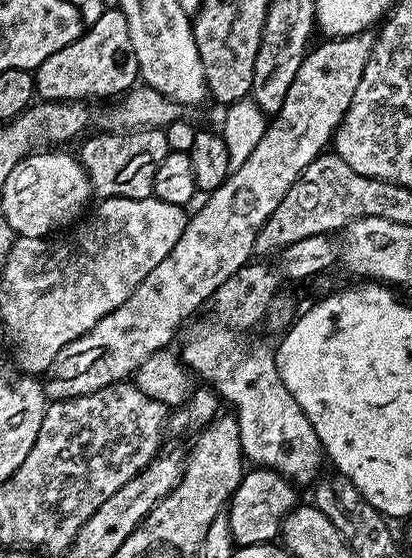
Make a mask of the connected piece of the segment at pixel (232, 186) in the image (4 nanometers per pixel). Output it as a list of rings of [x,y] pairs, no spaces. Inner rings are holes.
[[[370,32],[352,34],[347,38],[331,38],[322,40],[318,47],[315,45],[307,53],[300,64],[300,72],[296,72],[296,80],[292,80],[292,88],[288,88],[288,96],[284,96],[284,104],[280,104],[280,112],[269,119],[266,131],[251,156],[239,169],[230,172],[220,188],[209,191],[207,204],[200,212],[189,215],[180,240],[176,240],[176,248],[172,248],[172,252],[168,252],[168,256],[164,256],[164,260],[160,260],[160,264],[156,264],[156,268],[152,268],[152,272],[140,280],[136,292],[132,292],[132,296],[128,296],[120,308],[108,312],[104,320],[84,332],[84,336],[72,340],[72,344],[65,346],[56,356],[44,375],[47,399],[84,396],[127,381],[140,368],[140,364],[152,356],[152,352],[160,352],[171,345],[174,333],[178,329],[181,331],[197,315],[194,313],[213,299],[224,280],[251,261],[256,236],[268,216],[276,212],[276,204],[284,200],[288,188],[296,184],[304,168],[308,168],[308,164],[312,164],[312,160],[316,160],[331,145],[334,131],[352,104],[356,84],[360,84],[360,76],[364,74],[364,64],[372,52],[374,40],[375,35]]]

